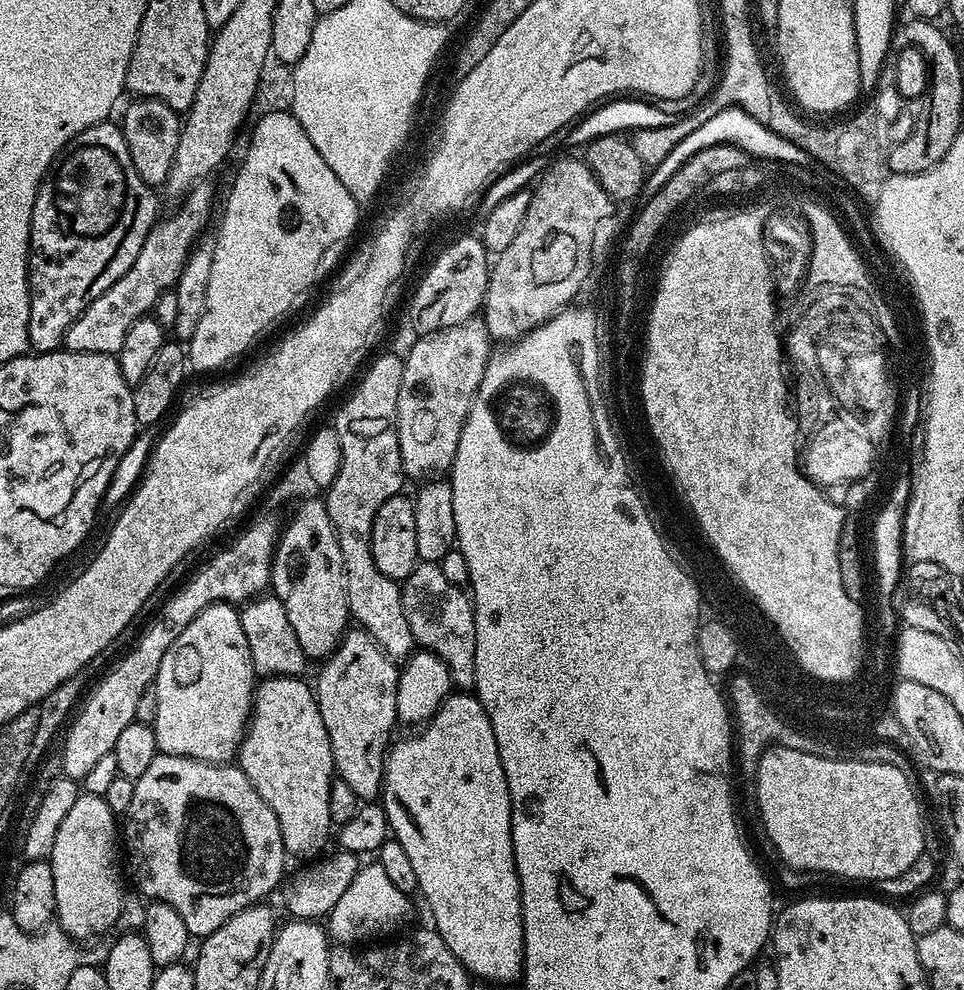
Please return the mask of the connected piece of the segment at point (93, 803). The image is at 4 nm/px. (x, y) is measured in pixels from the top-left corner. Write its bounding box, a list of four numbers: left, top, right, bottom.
[50,794,126,942]

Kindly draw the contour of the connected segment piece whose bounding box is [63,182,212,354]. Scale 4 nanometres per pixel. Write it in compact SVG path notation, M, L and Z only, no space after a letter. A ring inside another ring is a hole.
M201 182L190 189L188 195L179 201L176 212L168 217L157 219L148 232L146 242L142 242L142 250L138 250L138 258L134 258L134 266L106 290L70 326L64 336L63 347L70 352L107 352L115 354L122 350L122 342L126 339L126 330L134 326L138 318L149 315L155 309L156 299L163 292L175 285L182 274L188 254L196 247L204 228L208 224L208 215L212 212L211 183Z

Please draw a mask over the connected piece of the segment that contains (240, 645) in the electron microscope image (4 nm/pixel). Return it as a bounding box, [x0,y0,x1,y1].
[154,604,258,764]

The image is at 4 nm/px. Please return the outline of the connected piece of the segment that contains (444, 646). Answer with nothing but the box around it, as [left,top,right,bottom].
[400,562,476,689]

